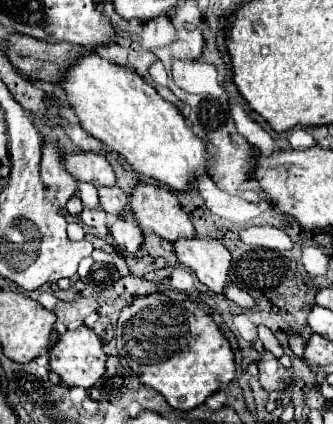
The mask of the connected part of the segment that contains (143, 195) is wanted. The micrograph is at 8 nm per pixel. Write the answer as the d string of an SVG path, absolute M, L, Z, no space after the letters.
M138 181L128 191L128 201L140 227L148 227L168 241L196 233L190 217L182 211L178 197L164 187Z

